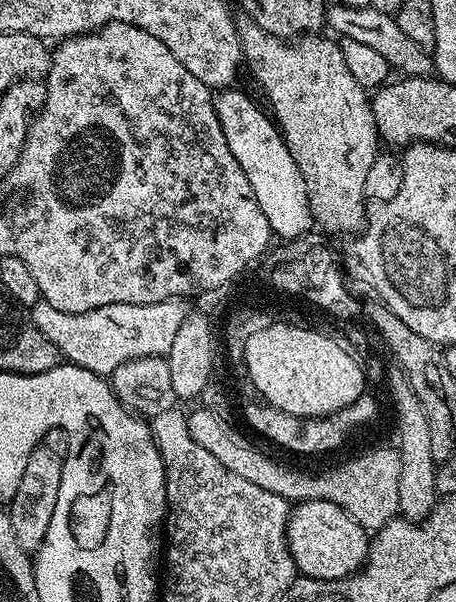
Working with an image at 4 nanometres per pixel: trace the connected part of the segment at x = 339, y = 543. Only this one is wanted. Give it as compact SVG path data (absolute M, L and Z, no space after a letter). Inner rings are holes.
M306 501L291 508L286 529L288 548L297 572L305 579L344 579L364 565L368 557L369 532L334 501Z

